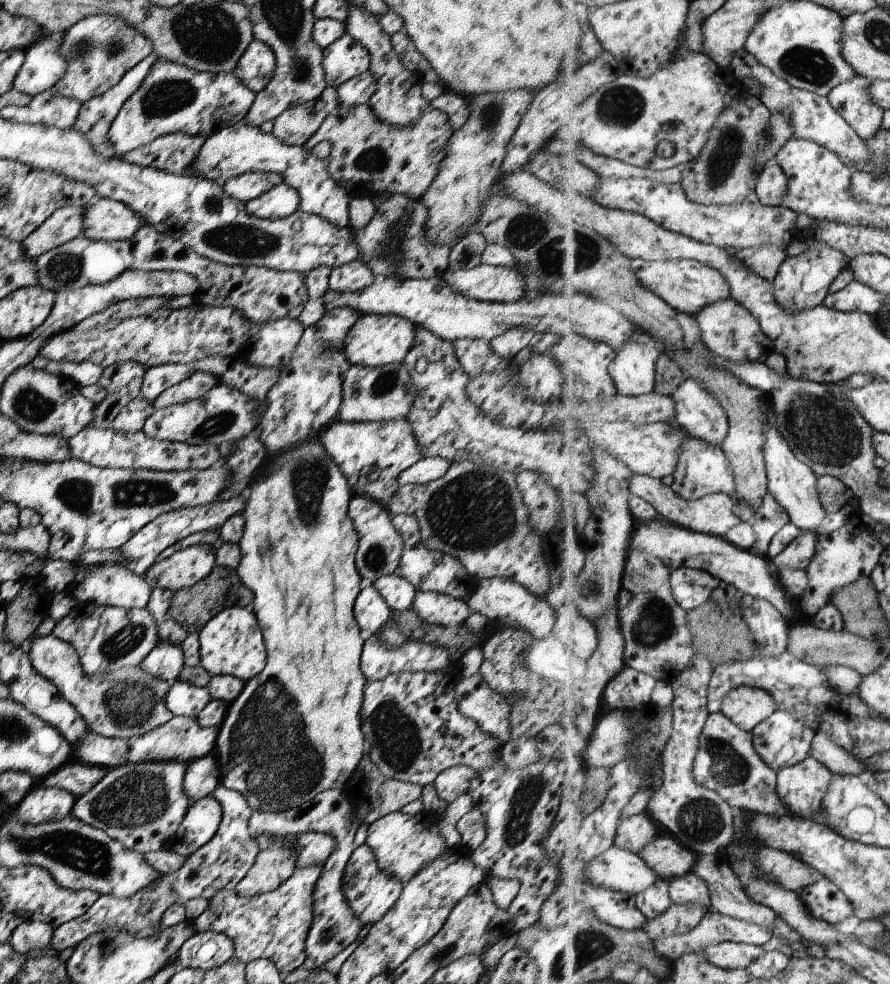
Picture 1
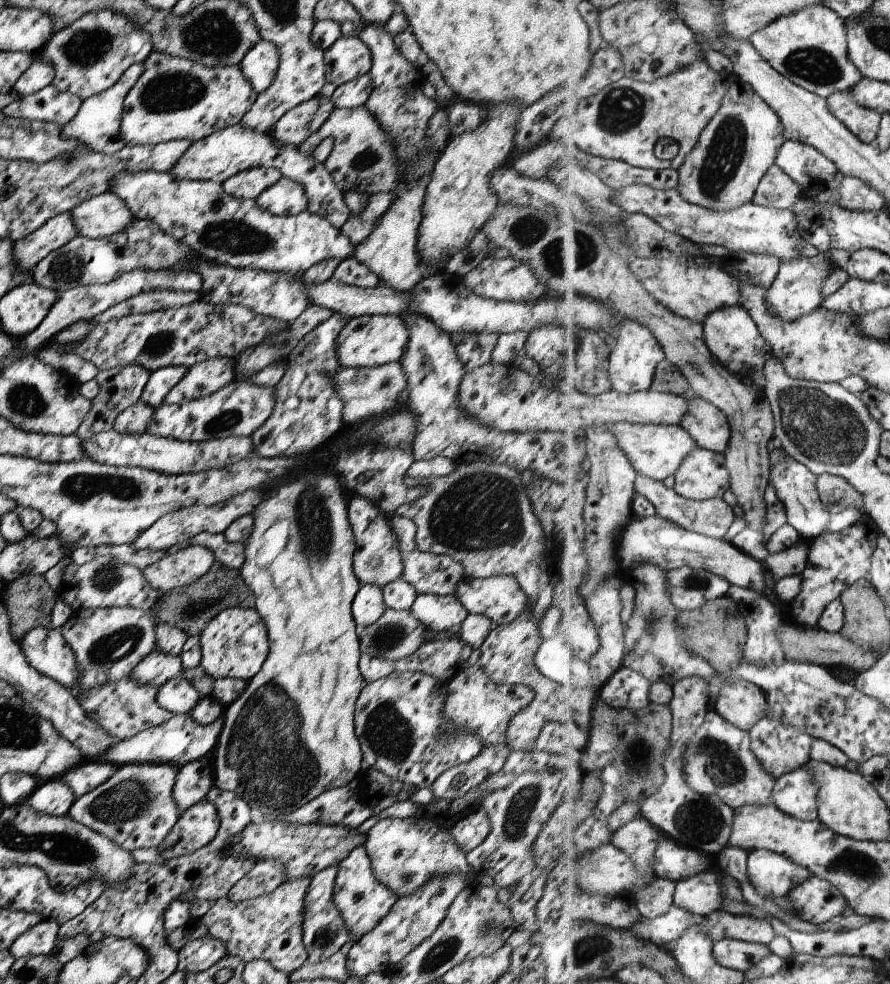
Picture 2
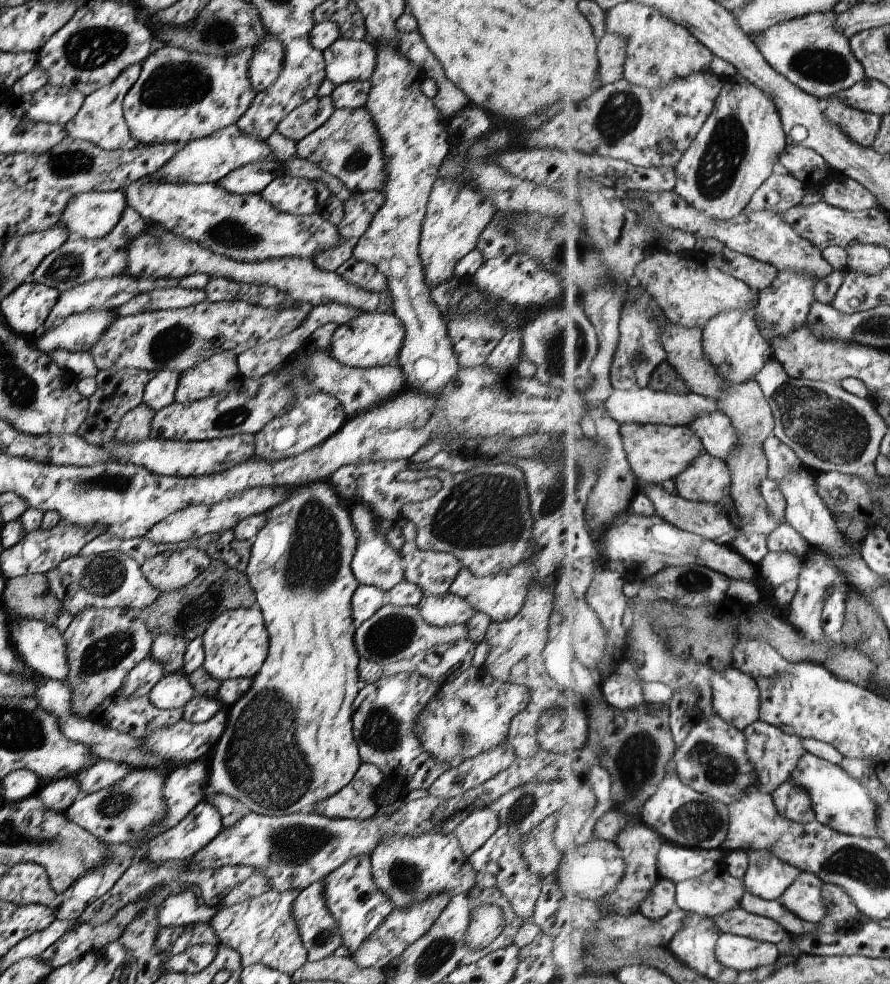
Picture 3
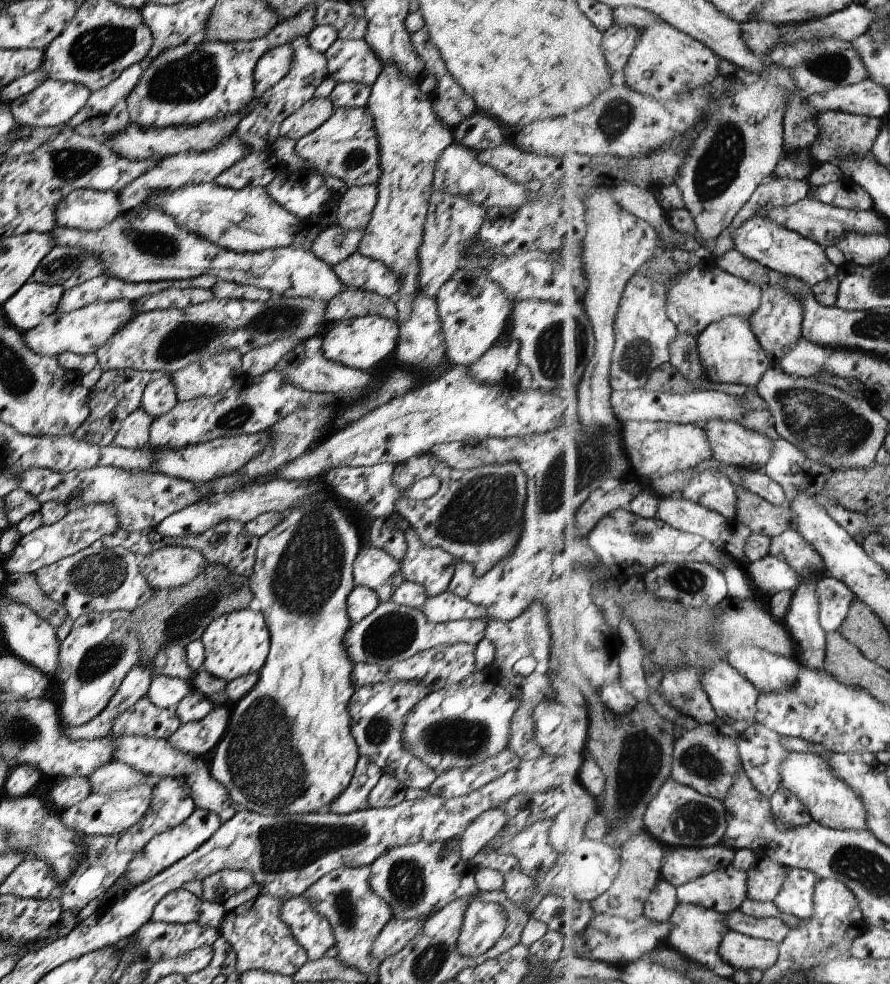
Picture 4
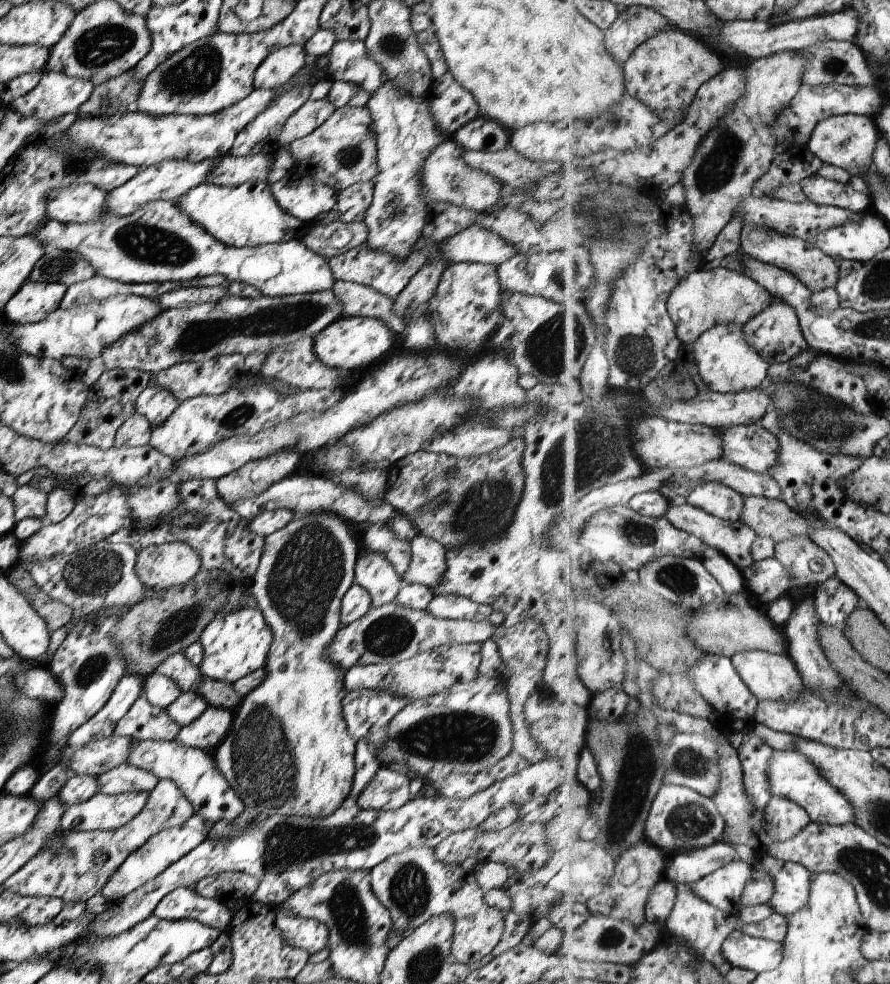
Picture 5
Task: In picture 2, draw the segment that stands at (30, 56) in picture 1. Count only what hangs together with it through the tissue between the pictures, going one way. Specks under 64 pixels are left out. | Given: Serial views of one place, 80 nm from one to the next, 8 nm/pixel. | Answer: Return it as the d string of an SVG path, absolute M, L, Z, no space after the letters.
M33 54L31 64L15 82L13 91L19 96L27 96L39 92L49 86L55 76L54 64L47 64L41 60L41 56Z

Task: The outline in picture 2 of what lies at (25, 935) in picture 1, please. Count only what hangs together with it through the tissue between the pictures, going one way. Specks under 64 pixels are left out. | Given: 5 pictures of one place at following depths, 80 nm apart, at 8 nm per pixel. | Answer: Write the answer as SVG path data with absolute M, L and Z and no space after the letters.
M40 921L25 930L23 934L19 934L11 946L9 946L9 954L15 959L20 957L34 955L48 955L51 948L58 942L57 930L59 925L51 921Z

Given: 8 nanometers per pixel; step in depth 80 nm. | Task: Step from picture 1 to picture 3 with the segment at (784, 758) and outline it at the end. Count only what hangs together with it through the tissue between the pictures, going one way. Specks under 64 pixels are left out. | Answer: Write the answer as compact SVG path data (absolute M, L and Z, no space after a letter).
M760 719L751 724L745 731L747 736L747 754L751 764L755 766L755 774L759 776L760 788L763 793L773 793L781 784L790 780L793 772L799 766L799 760L807 754L803 746L803 738L783 730L781 726L774 726Z

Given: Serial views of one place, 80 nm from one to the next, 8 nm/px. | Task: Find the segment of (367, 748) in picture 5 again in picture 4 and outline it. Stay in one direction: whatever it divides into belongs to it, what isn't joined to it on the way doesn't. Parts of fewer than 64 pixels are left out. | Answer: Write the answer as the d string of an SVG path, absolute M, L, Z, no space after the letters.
M358 756L350 784L339 796L327 804L325 812L349 814L349 812L369 808L367 806L367 794L371 792L371 788L375 787L379 778L381 778L381 770L377 764L373 764L365 756Z

